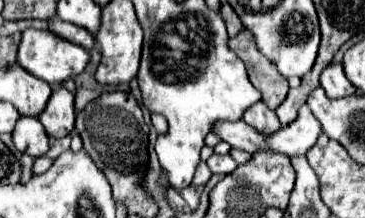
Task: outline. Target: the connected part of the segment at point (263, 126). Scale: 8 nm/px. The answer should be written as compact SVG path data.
M255 103L251 105L251 109L247 109L247 113L243 115L243 121L249 123L251 127L255 127L259 133L263 135L271 135L275 131L281 129L277 117L275 117L275 111L271 111L265 103Z

